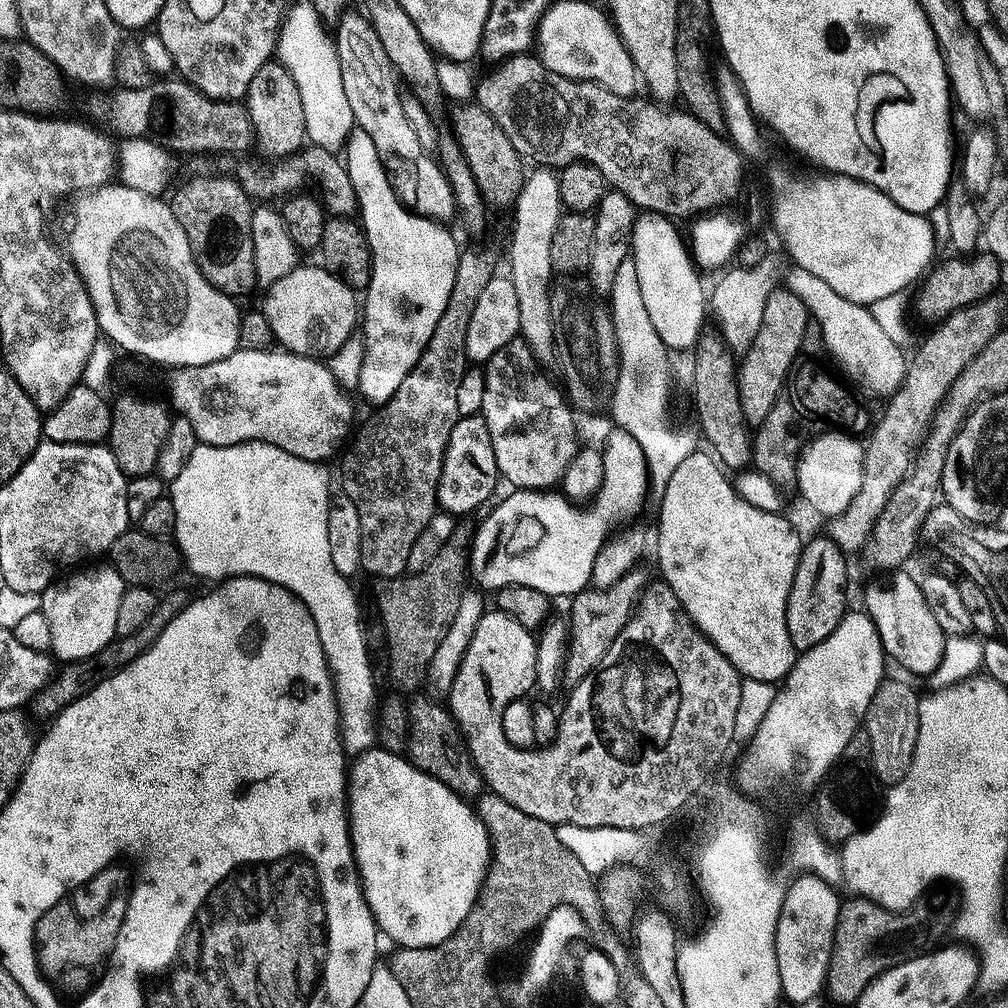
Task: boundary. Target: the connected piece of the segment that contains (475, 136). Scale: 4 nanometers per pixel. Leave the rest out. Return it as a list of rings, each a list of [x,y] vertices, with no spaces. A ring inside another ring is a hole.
[[[468,104],[456,109],[457,112],[452,116],[451,131],[461,146],[462,154],[473,171],[484,199],[493,209],[515,209],[526,179],[525,157],[520,156],[518,150],[514,150],[514,142],[506,138],[506,130],[502,130],[502,126],[498,126],[498,122],[494,122],[494,118],[490,118],[490,114],[483,108]]]

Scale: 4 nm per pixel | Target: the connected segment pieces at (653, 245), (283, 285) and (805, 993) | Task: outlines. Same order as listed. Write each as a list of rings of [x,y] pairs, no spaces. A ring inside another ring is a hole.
[[[643,213],[632,231],[631,251],[650,320],[666,348],[672,352],[695,349],[705,331],[704,320],[708,318],[706,288],[704,292],[699,271],[677,228],[669,217]]]
[[[297,267],[282,281],[272,285],[267,291],[262,310],[274,329],[277,343],[298,356],[330,358],[349,341],[360,324],[360,302],[357,302],[355,289],[346,286],[335,275],[323,267]]]
[[[811,874],[799,877],[793,888],[787,889],[784,905],[776,927],[776,953],[778,954],[778,970],[780,971],[780,991],[783,999],[792,1004],[808,1004],[816,995],[825,991],[828,982],[828,967],[832,961],[832,947],[836,937],[836,927],[840,921],[842,900],[836,897],[836,888],[825,880]]]

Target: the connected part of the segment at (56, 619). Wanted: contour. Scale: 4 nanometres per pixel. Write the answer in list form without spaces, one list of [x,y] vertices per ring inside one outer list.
[[[111,566],[94,568],[74,577],[67,585],[59,584],[53,584],[41,595],[41,612],[46,614],[53,631],[53,655],[66,664],[88,660],[117,639],[119,607],[127,584]]]

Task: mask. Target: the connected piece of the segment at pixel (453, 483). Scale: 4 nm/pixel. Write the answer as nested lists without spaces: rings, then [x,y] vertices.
[[[483,415],[461,418],[458,426],[454,426],[454,434],[450,434],[450,446],[442,466],[442,482],[438,486],[439,511],[455,518],[468,516],[491,502],[499,484],[502,484],[502,477],[498,458],[494,458],[494,442]]]

